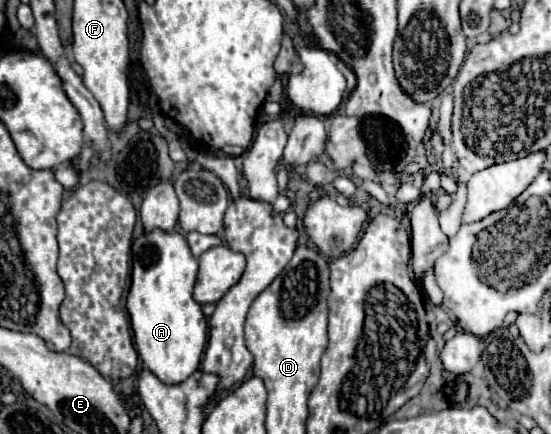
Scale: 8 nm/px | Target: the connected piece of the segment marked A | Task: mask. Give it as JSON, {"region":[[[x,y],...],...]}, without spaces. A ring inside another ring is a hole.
{"region":[[[153,230],[133,240],[133,282],[125,298],[131,318],[135,348],[145,364],[163,384],[187,380],[201,364],[207,344],[207,320],[201,304],[191,296],[197,260],[179,232]]]}

